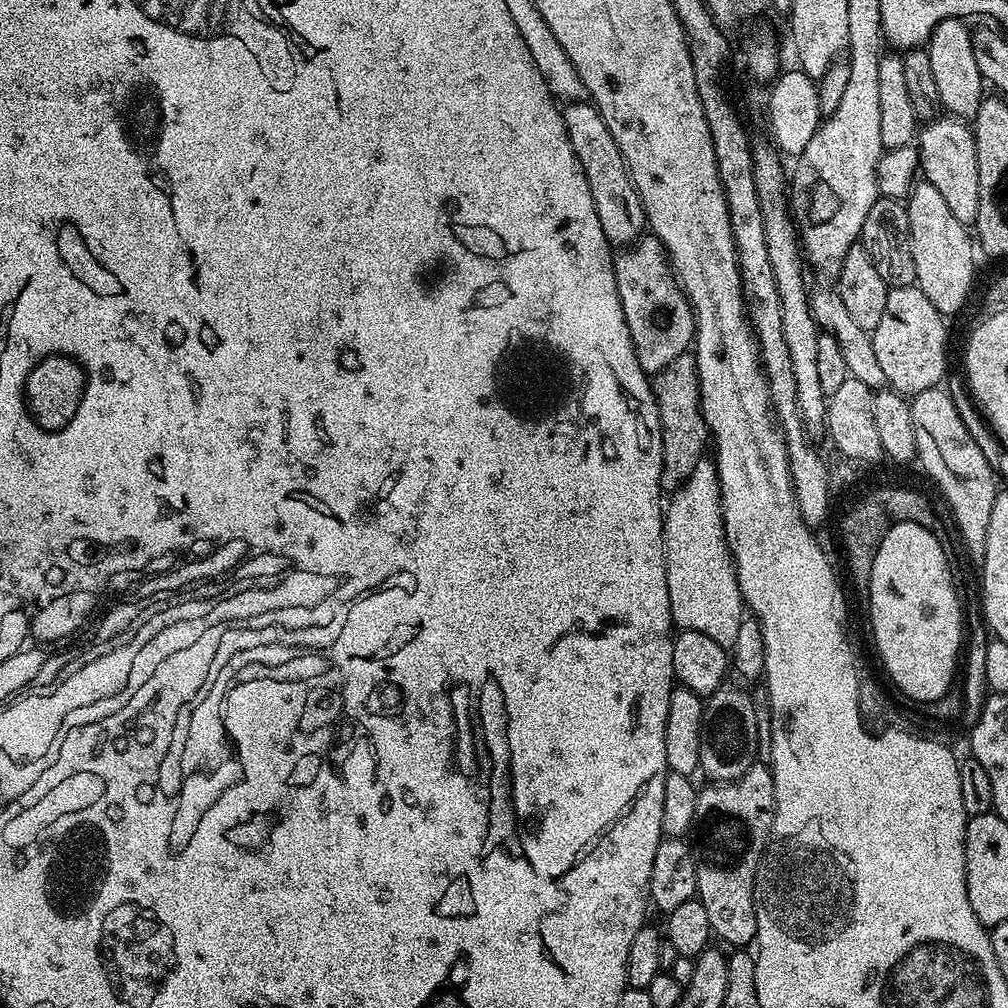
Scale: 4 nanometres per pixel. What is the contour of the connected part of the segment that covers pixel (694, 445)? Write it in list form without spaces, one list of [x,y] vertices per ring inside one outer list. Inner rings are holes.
[[[691,351],[684,352],[670,366],[655,373],[651,381],[652,393],[656,395],[656,405],[662,426],[662,474],[660,487],[671,494],[680,488],[694,474],[694,466],[705,459],[704,447],[709,447],[708,424],[700,409],[700,379],[696,369],[696,358]]]

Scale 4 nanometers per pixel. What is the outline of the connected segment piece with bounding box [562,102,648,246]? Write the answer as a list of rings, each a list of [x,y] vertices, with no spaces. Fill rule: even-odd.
[[[568,102],[563,105],[562,111],[566,134],[586,174],[590,196],[594,198],[594,208],[598,210],[598,220],[602,222],[608,243],[613,246],[635,244],[645,235],[648,219],[642,198],[638,198],[638,190],[622,158],[622,150],[618,150],[618,142],[614,142],[614,134],[610,134],[606,122],[602,122],[602,114],[591,102]]]

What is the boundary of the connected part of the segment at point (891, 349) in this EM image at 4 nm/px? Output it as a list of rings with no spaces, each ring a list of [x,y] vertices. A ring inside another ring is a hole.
[[[915,286],[910,288],[889,288],[888,297],[886,298],[886,311],[883,312],[882,318],[878,321],[878,326],[872,332],[872,341],[874,342],[874,354],[878,357],[878,366],[882,366],[882,374],[886,381],[887,387],[893,392],[899,392],[901,396],[909,398],[922,394],[922,390],[930,390],[941,383],[940,379],[944,376],[944,367],[948,364],[948,352],[944,347],[948,344],[948,332],[944,329],[946,324],[945,317],[941,316],[938,310],[934,310],[934,305],[930,303],[930,298],[922,294],[922,290]]]

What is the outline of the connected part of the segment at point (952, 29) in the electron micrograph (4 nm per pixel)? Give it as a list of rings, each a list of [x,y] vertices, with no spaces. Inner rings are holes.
[[[963,19],[943,20],[932,32],[926,45],[926,55],[931,61],[937,86],[939,107],[965,122],[971,121],[980,109],[980,103],[986,98],[986,81],[974,62],[974,46],[969,25]]]

